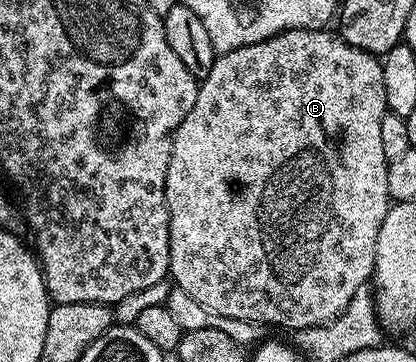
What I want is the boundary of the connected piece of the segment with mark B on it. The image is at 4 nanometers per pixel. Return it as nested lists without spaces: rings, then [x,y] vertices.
[[[293,28],[287,32],[276,34],[267,40],[261,40],[248,46],[240,46],[231,52],[223,52],[215,59],[212,70],[198,85],[196,102],[192,102],[192,110],[180,122],[180,126],[174,135],[172,142],[172,154],[168,162],[168,178],[166,179],[166,201],[168,202],[168,214],[170,215],[170,271],[169,279],[173,281],[177,288],[192,294],[196,302],[208,306],[208,310],[216,310],[216,314],[224,314],[228,318],[240,318],[248,320],[255,326],[262,324],[275,324],[278,328],[290,328],[297,330],[299,328],[311,328],[317,324],[327,324],[329,320],[336,319],[341,312],[346,309],[348,302],[352,302],[352,294],[356,290],[367,287],[371,283],[374,275],[374,263],[376,262],[376,244],[380,233],[381,223],[384,222],[385,215],[388,214],[392,201],[390,191],[388,190],[388,170],[390,165],[384,154],[384,145],[380,139],[380,124],[384,122],[388,109],[386,107],[386,94],[384,86],[384,70],[379,57],[371,52],[360,50],[352,46],[347,40],[342,39],[341,35],[330,33],[330,30],[319,30],[317,28]]]

